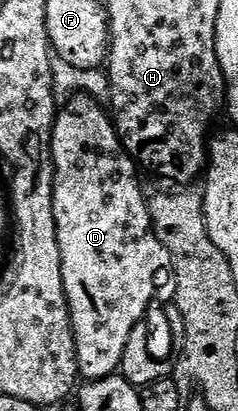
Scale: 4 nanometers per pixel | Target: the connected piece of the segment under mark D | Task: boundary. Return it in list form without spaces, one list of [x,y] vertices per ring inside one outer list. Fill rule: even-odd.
[[[78,95],[66,104],[63,102],[54,118],[54,136],[50,142],[54,158],[54,216],[60,241],[64,289],[74,326],[78,373],[86,381],[103,379],[121,368],[132,329],[147,318],[146,310],[158,291],[174,286],[172,257],[156,237],[150,223],[148,199],[142,196],[142,187],[138,184],[139,168],[122,150],[122,141],[111,116],[103,104],[102,107],[86,95]]]

